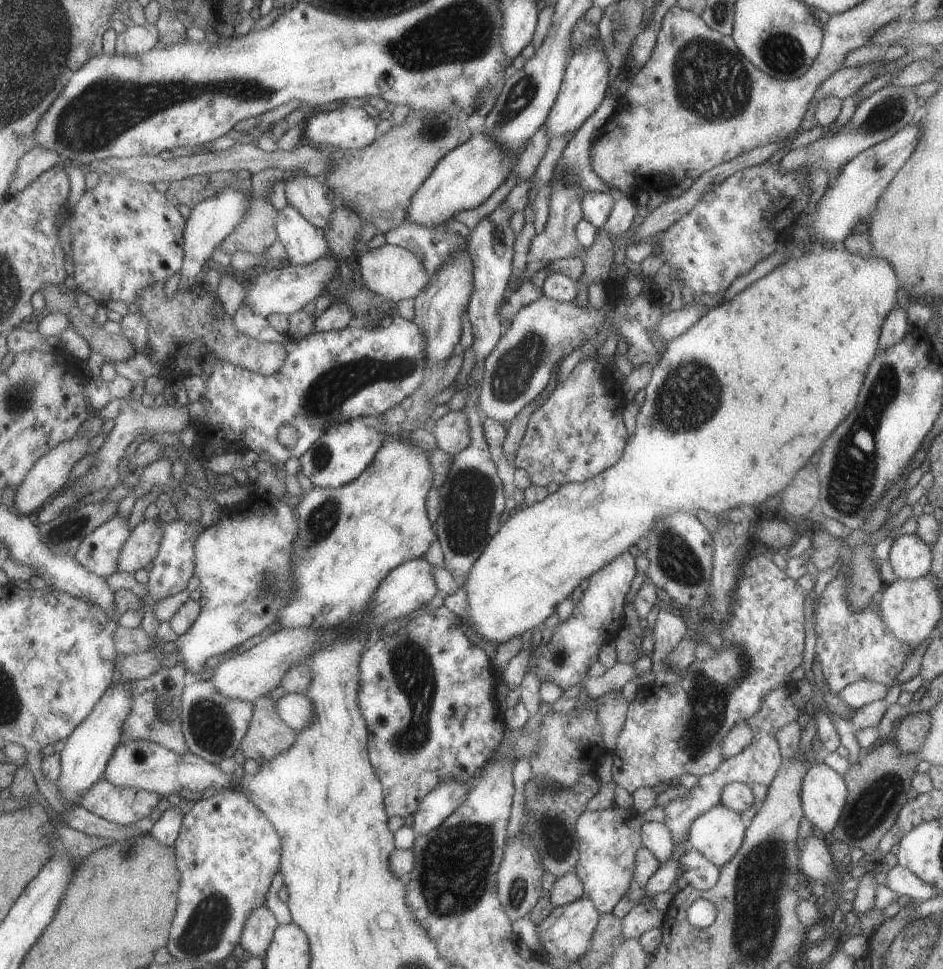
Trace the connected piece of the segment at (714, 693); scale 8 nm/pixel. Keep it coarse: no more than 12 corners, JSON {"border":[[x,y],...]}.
{"border":[[743,563],[724,645],[626,710],[631,795],[718,768],[728,730],[803,656],[804,591]]}

